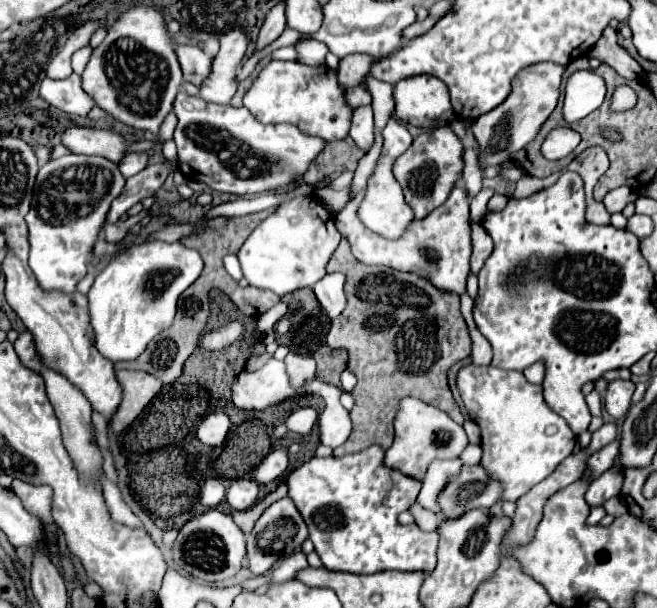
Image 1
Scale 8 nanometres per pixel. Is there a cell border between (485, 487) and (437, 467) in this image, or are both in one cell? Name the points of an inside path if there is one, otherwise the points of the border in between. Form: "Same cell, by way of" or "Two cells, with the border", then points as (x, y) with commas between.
Two cells, with the border (440, 516), (440, 506), (437, 504), (437, 498), (439, 498), (439, 494), (447, 485), (447, 482), (452, 477), (459, 475), (463, 464)

